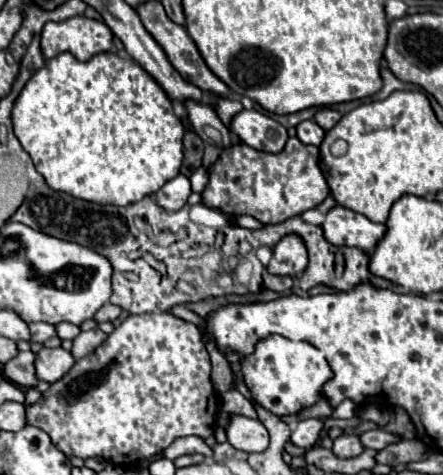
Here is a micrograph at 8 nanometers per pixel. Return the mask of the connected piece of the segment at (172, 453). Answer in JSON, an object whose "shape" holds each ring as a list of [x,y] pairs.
{"shape":[[[179,437],[179,441],[173,441],[167,449],[163,449],[161,457],[165,459],[177,459],[181,455],[189,453],[201,453],[201,455],[213,455],[213,451],[203,443],[201,437]]]}

